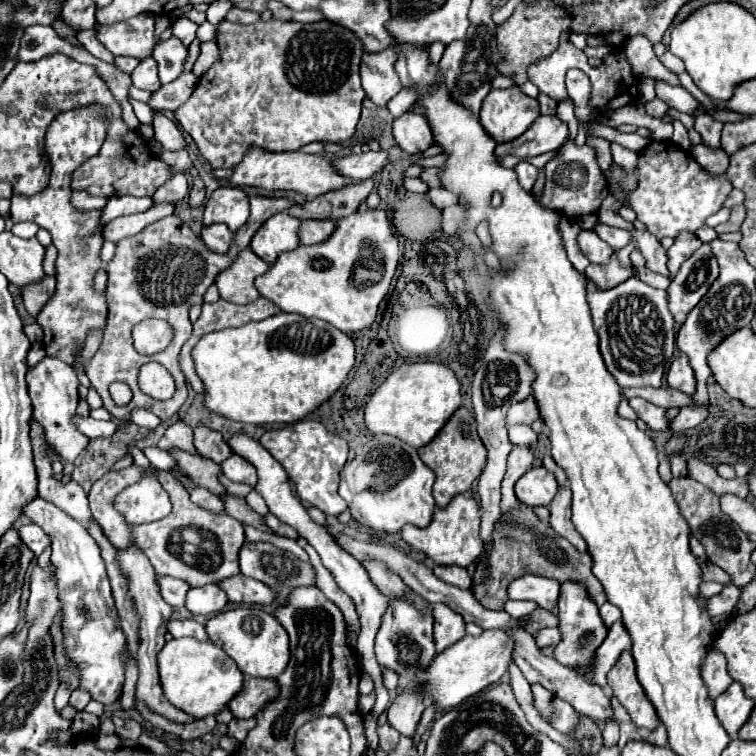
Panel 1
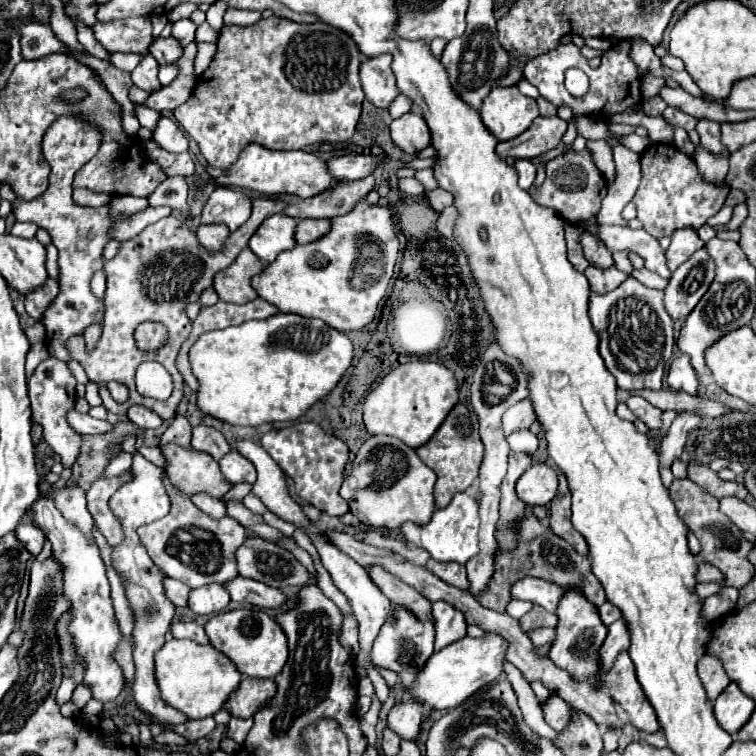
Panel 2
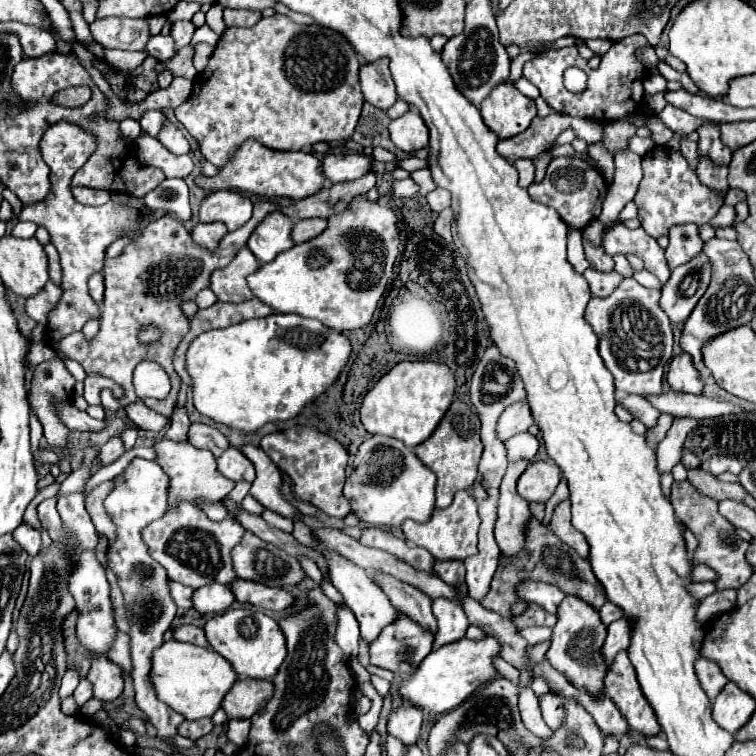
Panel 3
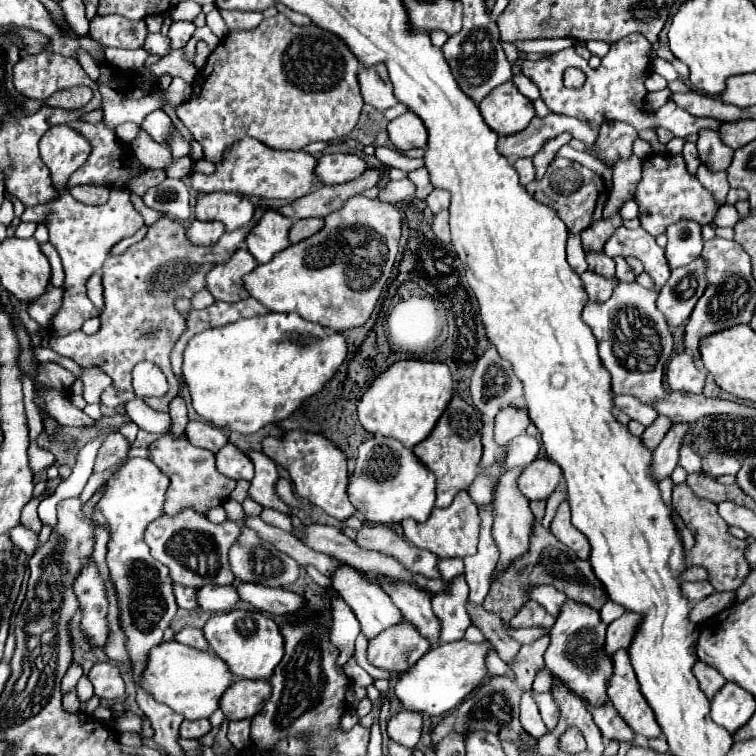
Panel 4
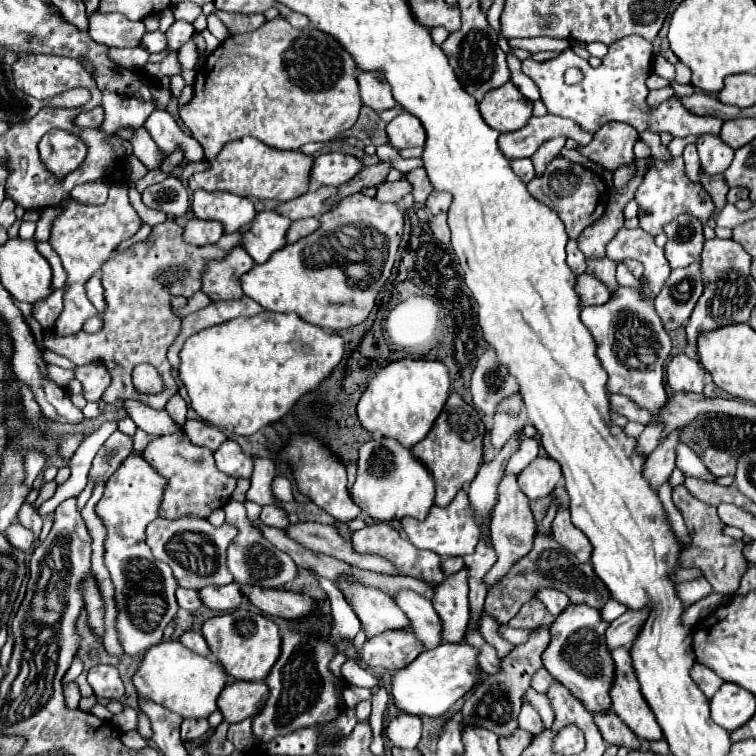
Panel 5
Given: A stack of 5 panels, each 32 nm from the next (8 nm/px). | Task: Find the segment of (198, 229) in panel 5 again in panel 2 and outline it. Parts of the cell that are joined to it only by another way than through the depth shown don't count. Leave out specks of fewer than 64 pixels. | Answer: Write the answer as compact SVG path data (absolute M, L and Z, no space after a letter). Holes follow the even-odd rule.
M202 224L196 232L200 244L206 248L206 250L212 250L212 252L220 252L224 250L224 244L230 236L230 230L224 228L224 224Z

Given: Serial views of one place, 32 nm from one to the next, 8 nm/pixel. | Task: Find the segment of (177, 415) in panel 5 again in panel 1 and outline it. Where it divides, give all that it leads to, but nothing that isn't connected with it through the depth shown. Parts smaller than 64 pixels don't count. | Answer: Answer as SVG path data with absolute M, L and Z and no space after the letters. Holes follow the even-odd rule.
M182 420L172 424L166 434L162 436L162 440L158 442L158 448L160 450L172 450L172 448L180 448L180 450L186 450L186 452L192 452L192 454L198 454L194 450L194 432L190 426L186 426Z

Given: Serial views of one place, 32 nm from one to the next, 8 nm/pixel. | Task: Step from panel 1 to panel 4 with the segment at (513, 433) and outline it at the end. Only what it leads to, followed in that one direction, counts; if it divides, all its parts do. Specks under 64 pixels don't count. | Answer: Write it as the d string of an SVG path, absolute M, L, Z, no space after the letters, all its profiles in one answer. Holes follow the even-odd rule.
M520 434L512 442L508 442L506 448L508 448L506 464L508 464L508 468L514 468L514 466L526 466L526 464L530 464L536 458L540 446L538 446L538 440L534 436Z

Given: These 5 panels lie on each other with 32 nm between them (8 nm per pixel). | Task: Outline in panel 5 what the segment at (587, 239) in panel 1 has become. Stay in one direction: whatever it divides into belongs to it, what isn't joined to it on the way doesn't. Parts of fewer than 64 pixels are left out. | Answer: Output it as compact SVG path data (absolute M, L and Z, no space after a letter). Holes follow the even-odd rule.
M600 258L600 260L588 260L588 274L594 274L596 278L600 278L602 282L606 282L612 292L618 288L618 282L614 278L614 272L616 272L616 262L610 260L610 258Z

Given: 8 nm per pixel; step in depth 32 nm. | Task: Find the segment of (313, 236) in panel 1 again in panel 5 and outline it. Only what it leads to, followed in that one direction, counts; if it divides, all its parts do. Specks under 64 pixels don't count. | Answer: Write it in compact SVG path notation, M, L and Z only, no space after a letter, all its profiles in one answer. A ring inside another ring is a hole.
M306 218L306 220L296 220L296 222L292 222L292 226L288 228L288 234L286 234L288 244L294 244L296 240L312 234L318 226L320 226L320 224L318 224L318 218Z

